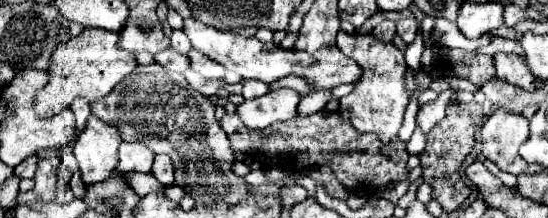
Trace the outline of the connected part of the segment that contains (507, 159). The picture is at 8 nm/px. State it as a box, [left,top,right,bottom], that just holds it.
[481,108,529,174]

